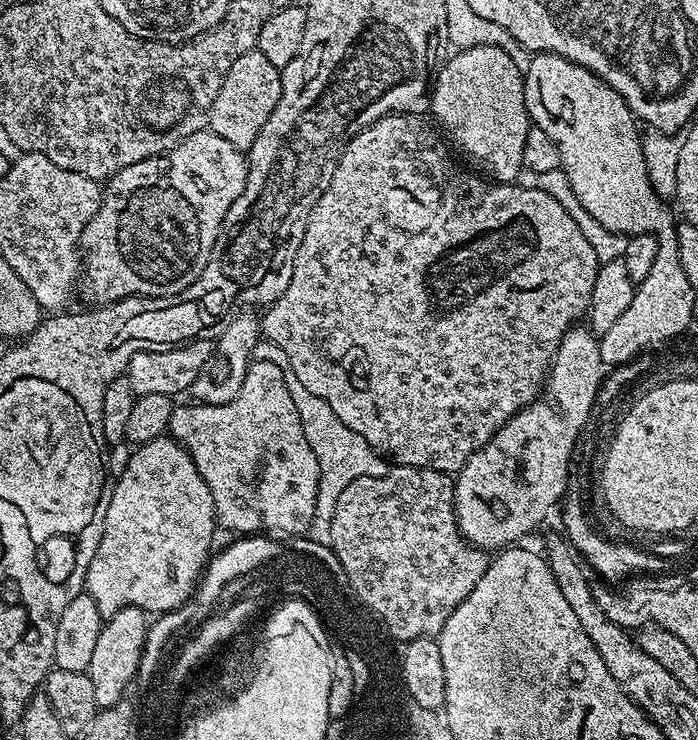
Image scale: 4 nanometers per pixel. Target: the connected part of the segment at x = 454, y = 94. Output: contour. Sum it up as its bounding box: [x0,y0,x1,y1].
[430,46,530,181]

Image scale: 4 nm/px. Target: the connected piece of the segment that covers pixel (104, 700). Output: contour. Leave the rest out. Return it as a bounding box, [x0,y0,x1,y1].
[87,608,149,709]

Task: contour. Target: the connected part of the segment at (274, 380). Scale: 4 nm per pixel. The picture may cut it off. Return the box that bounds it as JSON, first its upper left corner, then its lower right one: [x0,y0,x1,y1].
[168,360,320,538]

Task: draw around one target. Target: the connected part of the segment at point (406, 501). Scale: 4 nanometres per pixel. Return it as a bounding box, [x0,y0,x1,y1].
[326,466,490,637]

